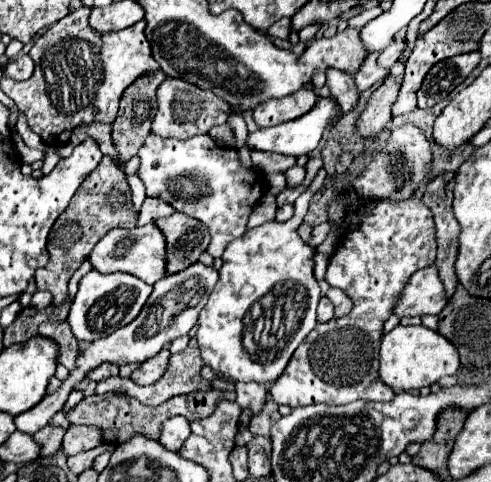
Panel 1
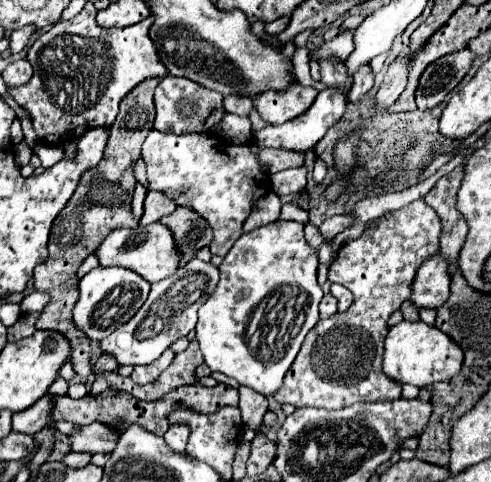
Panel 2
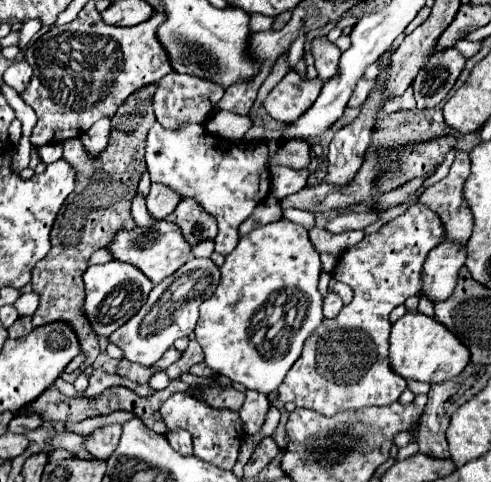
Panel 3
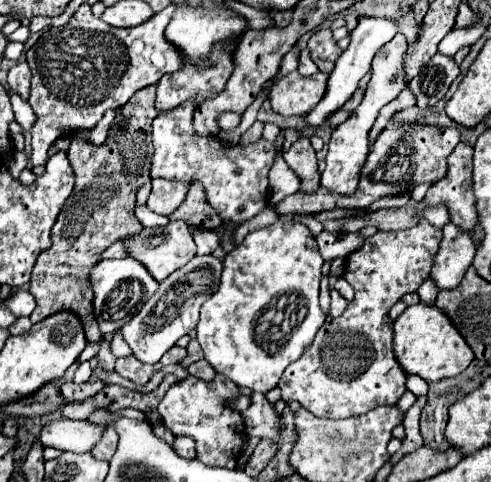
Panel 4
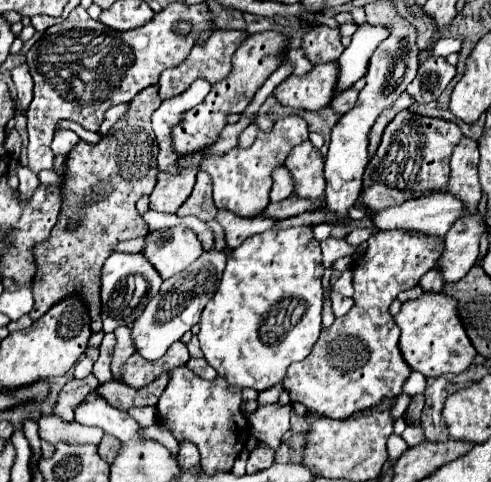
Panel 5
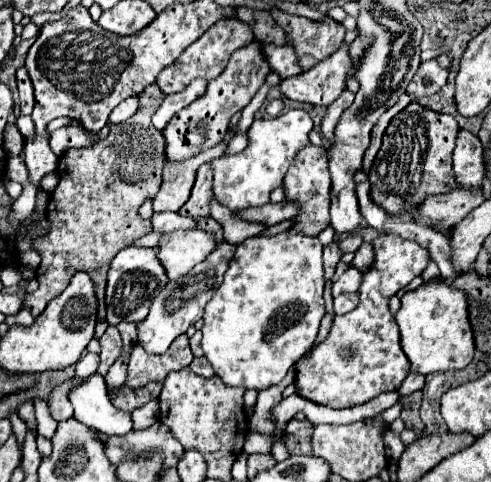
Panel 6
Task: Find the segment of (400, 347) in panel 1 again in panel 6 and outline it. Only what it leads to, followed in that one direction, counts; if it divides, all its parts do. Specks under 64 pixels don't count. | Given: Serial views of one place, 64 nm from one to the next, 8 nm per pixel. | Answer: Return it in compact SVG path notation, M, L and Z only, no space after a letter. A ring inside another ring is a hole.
M432 278L402 296L402 308L396 312L400 344L412 364L412 372L432 374L466 368L474 358L474 332L468 318L468 294L456 290L446 280Z

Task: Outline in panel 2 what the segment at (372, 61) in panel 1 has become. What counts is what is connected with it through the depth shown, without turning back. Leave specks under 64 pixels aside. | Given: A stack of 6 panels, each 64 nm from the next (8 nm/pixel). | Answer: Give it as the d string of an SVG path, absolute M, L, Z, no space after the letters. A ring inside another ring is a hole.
M370 66L360 68L354 76L354 84L352 84L352 90L348 94L348 102L356 104L368 90L372 90L372 86L374 86L374 76L370 74Z

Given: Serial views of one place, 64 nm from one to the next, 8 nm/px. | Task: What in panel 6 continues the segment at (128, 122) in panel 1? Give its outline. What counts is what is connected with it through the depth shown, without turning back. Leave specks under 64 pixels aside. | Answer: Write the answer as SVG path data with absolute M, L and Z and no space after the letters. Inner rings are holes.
M150 84L142 94L140 94L140 108L138 112L128 118L122 124L112 126L110 134L97 142L90 148L70 148L66 150L60 158L58 158L58 168L56 174L60 178L56 190L50 194L50 202L48 202L48 220L50 220L50 228L44 236L34 240L34 248L38 250L42 262L36 270L36 278L40 282L38 290L32 294L24 296L24 308L30 310L30 314L36 318L46 304L60 296L64 292L64 288L70 284L70 278L84 270L92 276L92 280L96 280L98 284L98 320L106 318L106 282L108 282L108 268L112 258L132 246L134 240L146 236L152 232L152 224L150 220L144 220L138 214L138 208L144 204L146 198L154 198L156 192L160 190L162 184L162 168L164 168L164 134L154 128L152 124L152 114L160 108L164 100L164 92L158 88L158 84Z

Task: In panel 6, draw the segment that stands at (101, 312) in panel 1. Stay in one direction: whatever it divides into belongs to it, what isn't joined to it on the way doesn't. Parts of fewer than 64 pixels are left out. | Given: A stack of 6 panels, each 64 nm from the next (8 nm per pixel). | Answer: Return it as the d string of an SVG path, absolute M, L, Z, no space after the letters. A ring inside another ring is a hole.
M128 246L120 250L108 272L108 288L106 288L106 318L108 324L118 324L122 318L128 322L140 322L146 318L152 300L160 290L164 290L164 284L168 284L166 270L158 258L160 248L144 248L144 246Z

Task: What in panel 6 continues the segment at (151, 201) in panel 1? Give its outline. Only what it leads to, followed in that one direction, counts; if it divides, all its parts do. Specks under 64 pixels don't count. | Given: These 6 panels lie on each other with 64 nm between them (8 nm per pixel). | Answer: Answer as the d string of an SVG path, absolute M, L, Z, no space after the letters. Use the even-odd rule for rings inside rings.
M231 126L226 138L220 144L201 152L200 156L194 156L192 160L184 160L184 162L176 162L176 164L168 164L168 162L164 164L162 186L154 198L154 212L166 212L166 210L178 212L186 204L198 166L202 162L210 162L224 155L229 140L234 135L234 128L236 126Z

